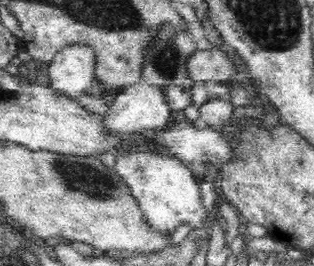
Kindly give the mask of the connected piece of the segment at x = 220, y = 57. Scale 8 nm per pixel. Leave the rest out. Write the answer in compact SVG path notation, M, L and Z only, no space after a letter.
M197 49L186 60L188 77L194 82L208 82L212 80L218 83L231 81L234 76L234 64L228 55L222 50L210 51Z

